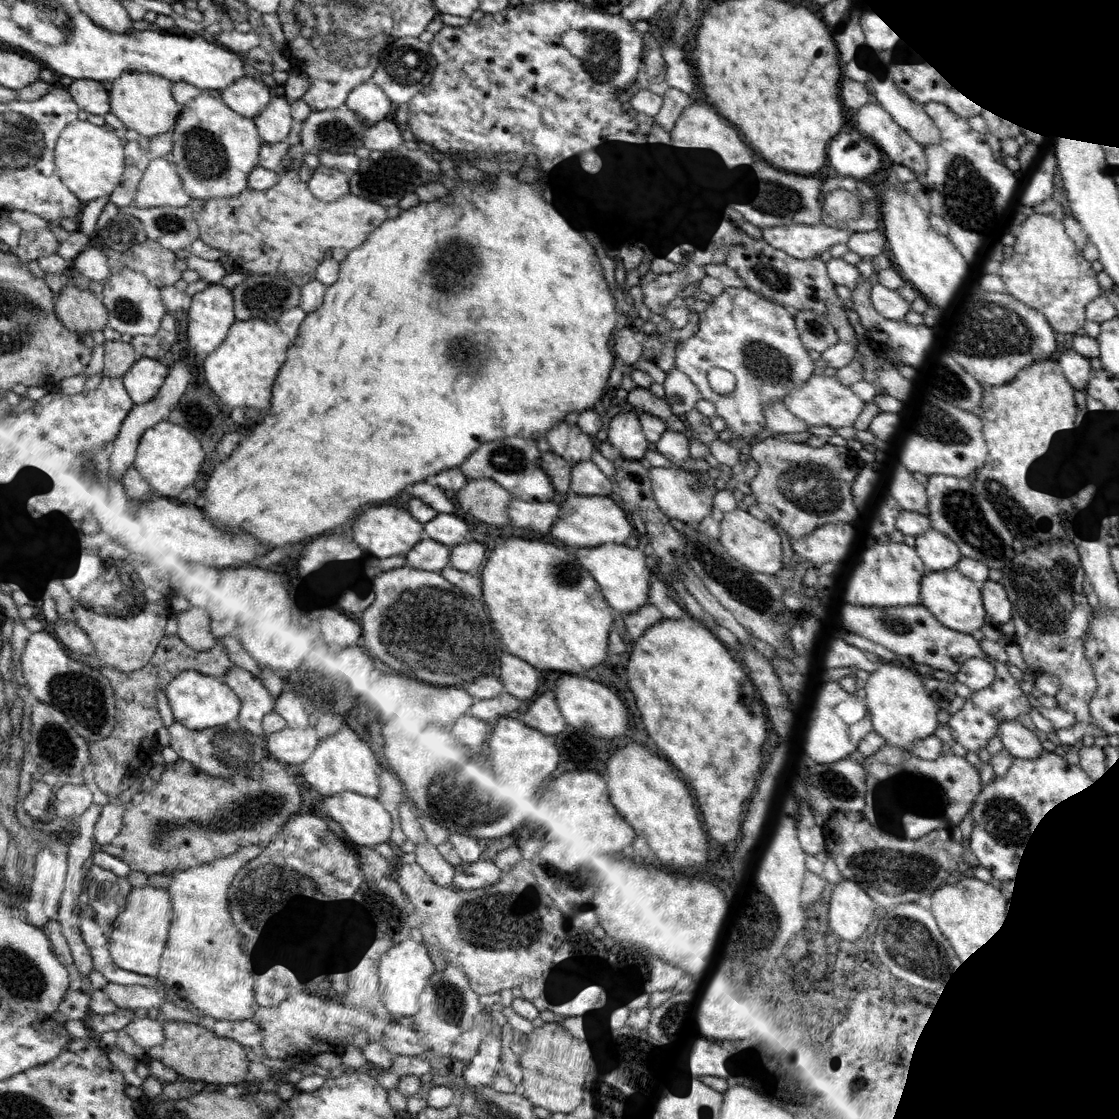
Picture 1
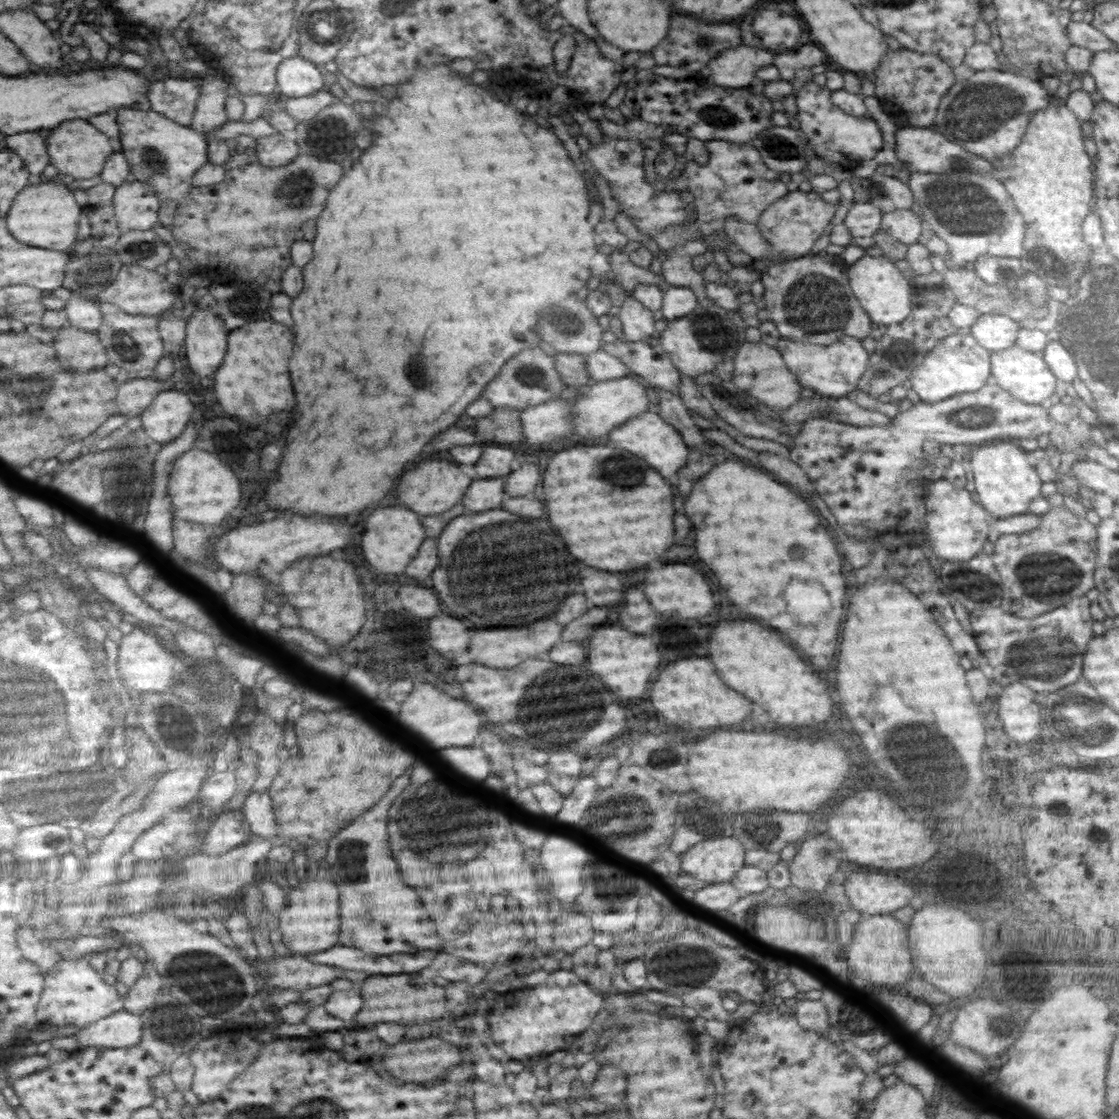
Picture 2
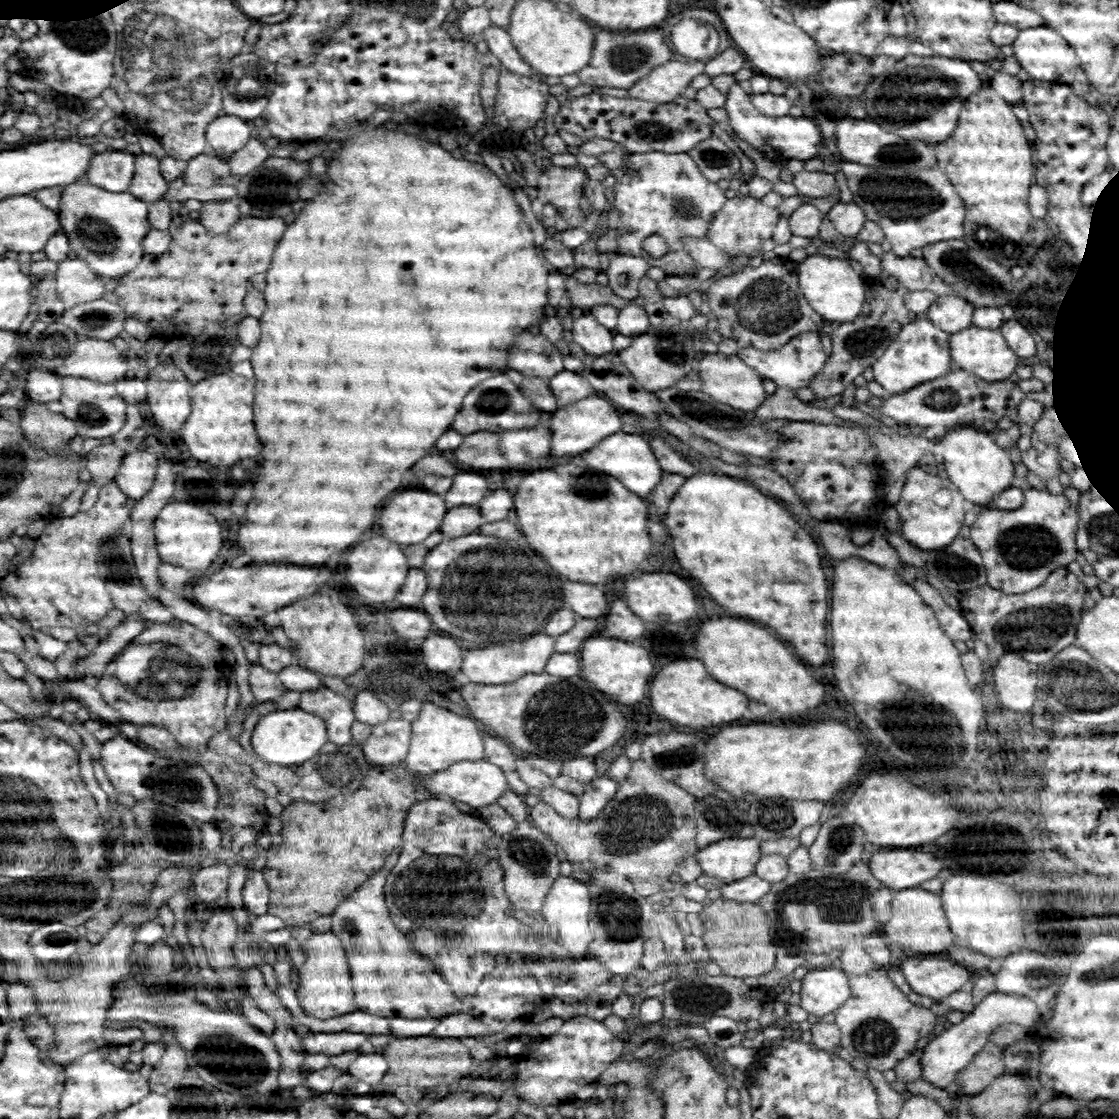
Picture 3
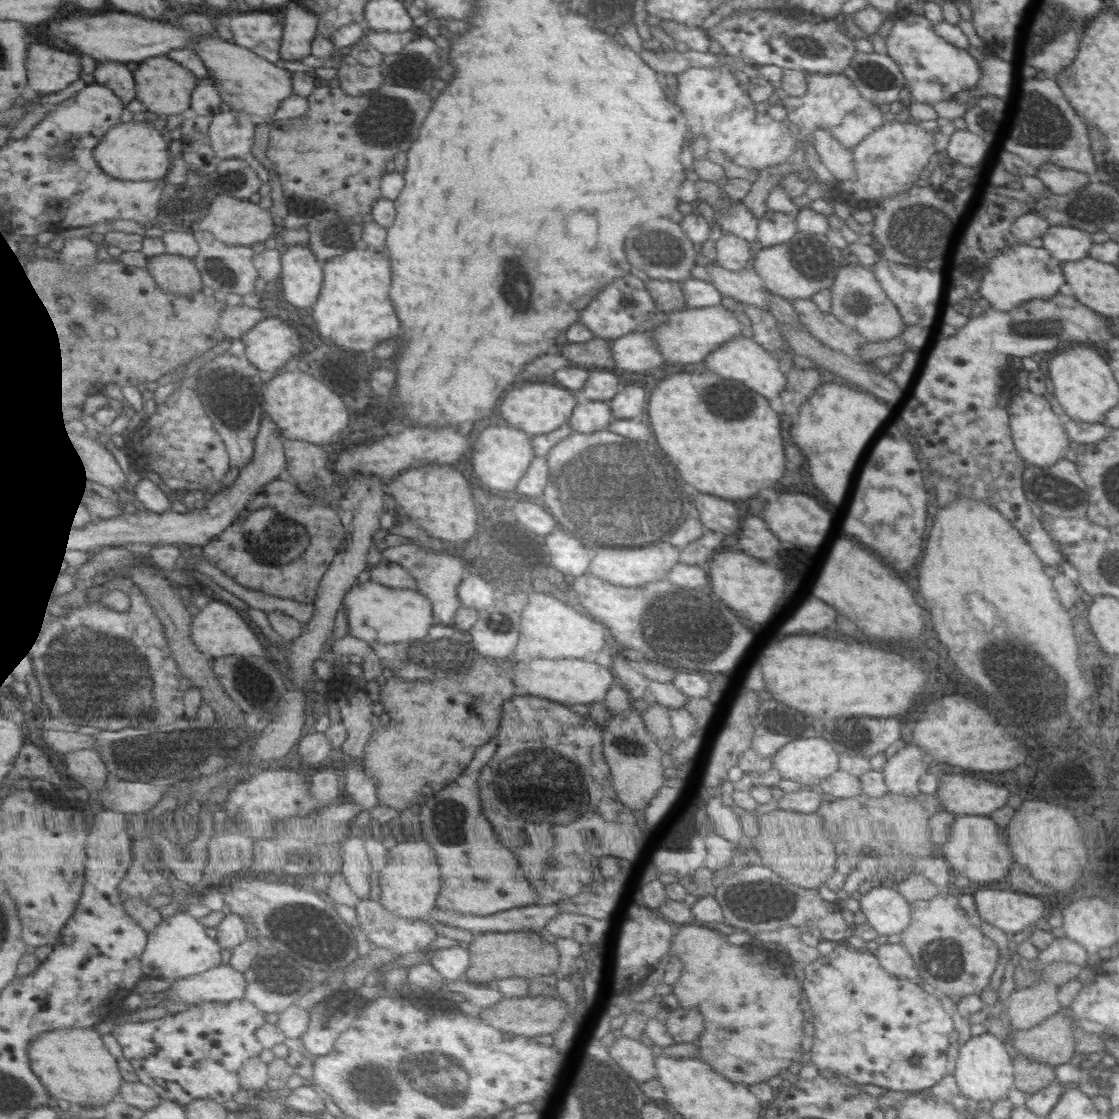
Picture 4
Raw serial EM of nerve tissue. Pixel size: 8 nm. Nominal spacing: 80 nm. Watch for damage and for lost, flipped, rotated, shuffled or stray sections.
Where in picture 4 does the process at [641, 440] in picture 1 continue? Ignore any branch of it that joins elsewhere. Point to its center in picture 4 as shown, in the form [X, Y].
[732, 253]

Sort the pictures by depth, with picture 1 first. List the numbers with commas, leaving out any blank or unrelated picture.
1, 3, 2, 4

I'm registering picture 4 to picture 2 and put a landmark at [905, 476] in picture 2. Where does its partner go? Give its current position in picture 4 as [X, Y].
[984, 387]

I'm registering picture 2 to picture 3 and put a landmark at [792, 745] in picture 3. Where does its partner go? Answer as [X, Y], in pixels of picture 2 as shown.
[789, 752]

